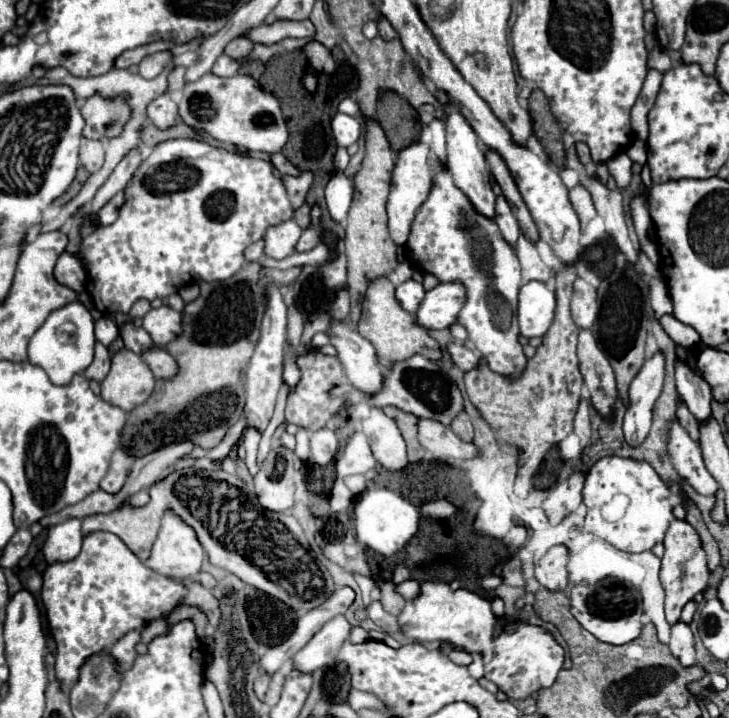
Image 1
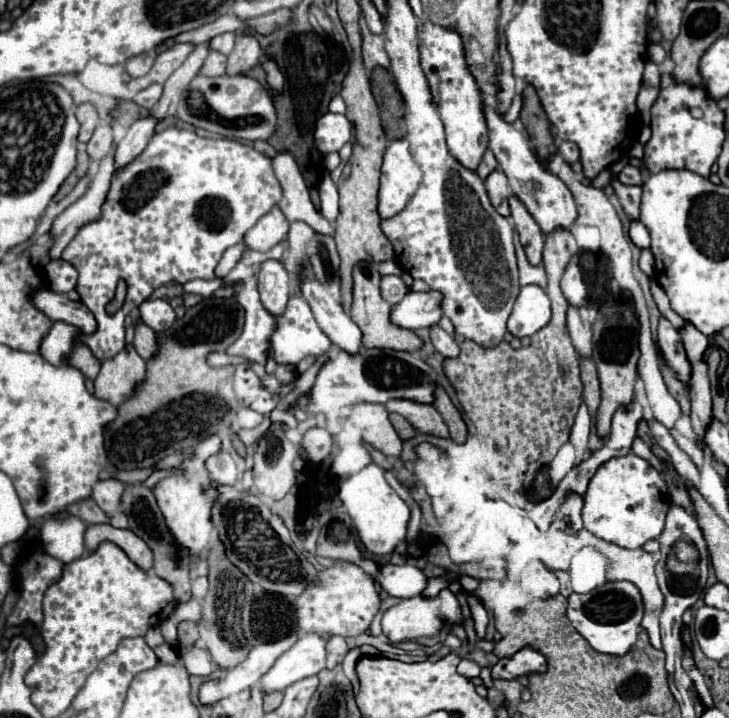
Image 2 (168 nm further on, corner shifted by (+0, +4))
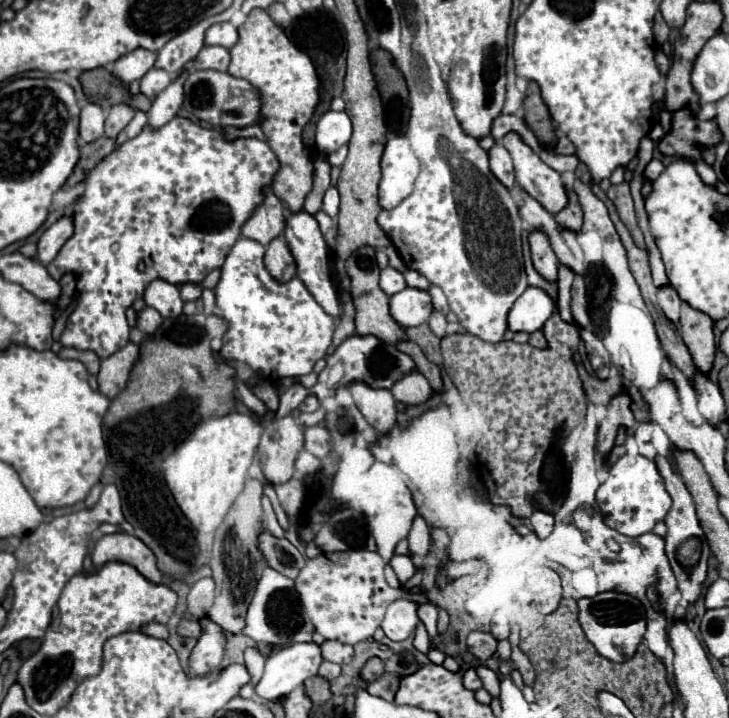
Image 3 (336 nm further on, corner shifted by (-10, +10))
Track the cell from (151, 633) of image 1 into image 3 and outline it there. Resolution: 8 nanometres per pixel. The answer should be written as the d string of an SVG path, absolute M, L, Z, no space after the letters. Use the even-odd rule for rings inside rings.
M156 622L144 624L144 626L140 628L140 632L148 634L148 636L154 636L154 638L162 638L162 640L168 638L168 630L166 630L166 626L164 626L164 624L156 624Z

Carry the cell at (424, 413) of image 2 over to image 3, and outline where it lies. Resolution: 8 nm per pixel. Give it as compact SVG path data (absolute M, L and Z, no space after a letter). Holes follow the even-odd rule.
M412 370L402 380L398 380L390 388L390 392L398 402L402 402L406 406L408 404L422 404L426 398L432 396L432 388L430 388L428 380L418 370Z

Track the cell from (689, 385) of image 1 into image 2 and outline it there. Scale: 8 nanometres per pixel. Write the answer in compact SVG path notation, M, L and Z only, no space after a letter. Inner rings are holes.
M660 318L660 324L658 324L658 344L662 348L666 364L674 370L676 378L688 388L690 378L692 378L692 364L686 356L686 350L684 350L682 338L678 336L678 330L666 318Z

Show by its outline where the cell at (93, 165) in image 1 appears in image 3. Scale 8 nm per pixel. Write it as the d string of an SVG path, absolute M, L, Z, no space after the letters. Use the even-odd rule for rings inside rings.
M116 104L110 108L108 118L106 118L106 136L116 138L120 134L120 130L124 130L124 126L134 118L136 110L128 104Z

